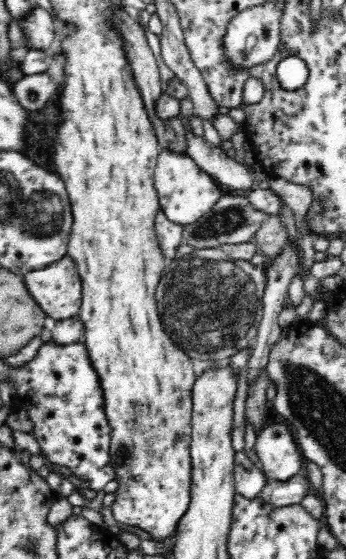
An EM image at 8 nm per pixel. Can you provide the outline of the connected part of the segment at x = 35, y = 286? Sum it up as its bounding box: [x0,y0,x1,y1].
[25,253,82,321]

